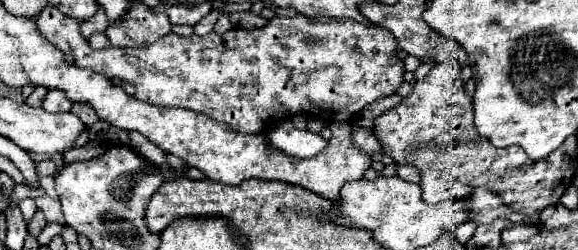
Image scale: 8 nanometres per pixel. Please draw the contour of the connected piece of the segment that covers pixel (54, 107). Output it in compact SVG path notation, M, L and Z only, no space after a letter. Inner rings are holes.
M49 91L45 101L43 101L43 109L49 113L61 113L61 111L69 111L71 109L71 101L61 93L61 91Z

